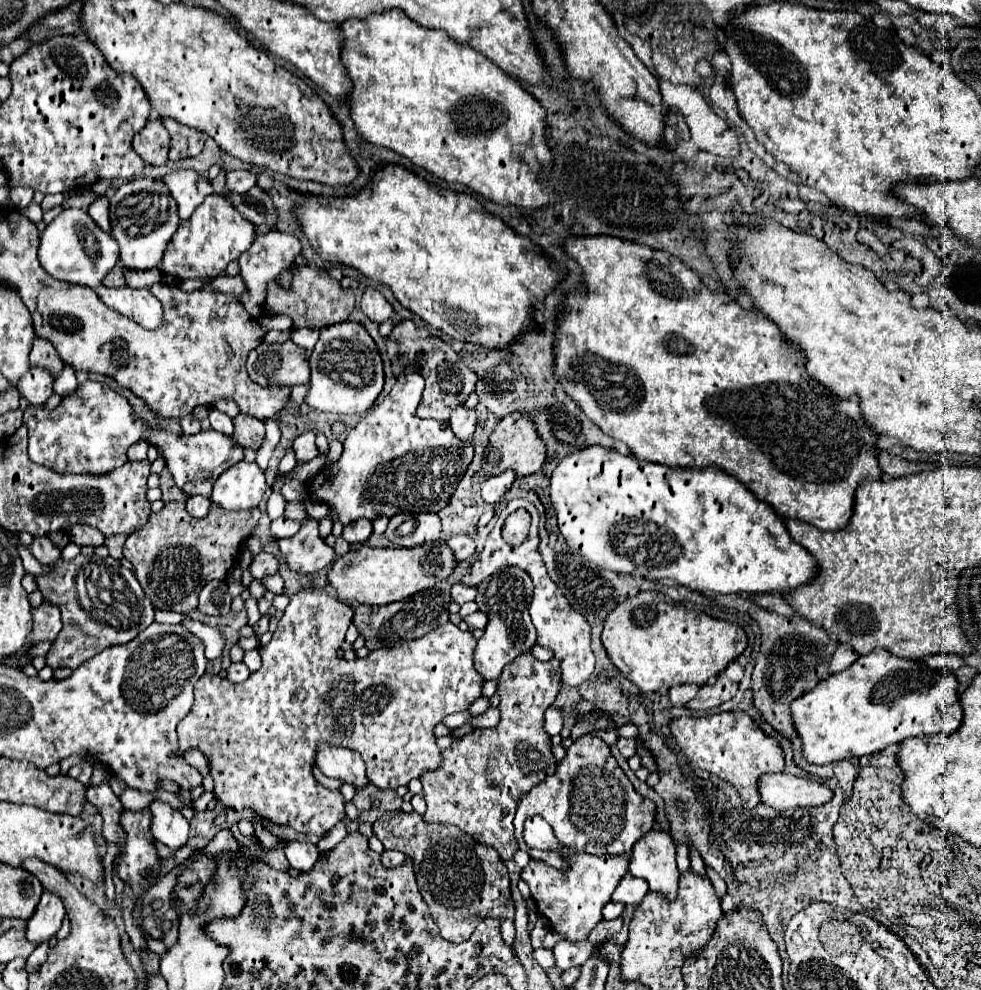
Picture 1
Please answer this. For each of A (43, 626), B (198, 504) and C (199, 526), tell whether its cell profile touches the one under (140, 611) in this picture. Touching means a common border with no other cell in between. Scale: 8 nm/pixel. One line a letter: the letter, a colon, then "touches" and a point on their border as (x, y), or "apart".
A: touches (60, 616)
B: apart
C: touches (143, 589)

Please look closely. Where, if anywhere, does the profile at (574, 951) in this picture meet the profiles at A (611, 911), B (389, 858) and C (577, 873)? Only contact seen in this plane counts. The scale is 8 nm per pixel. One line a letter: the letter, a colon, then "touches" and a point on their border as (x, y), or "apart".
A: apart
B: apart
C: touches (574, 942)

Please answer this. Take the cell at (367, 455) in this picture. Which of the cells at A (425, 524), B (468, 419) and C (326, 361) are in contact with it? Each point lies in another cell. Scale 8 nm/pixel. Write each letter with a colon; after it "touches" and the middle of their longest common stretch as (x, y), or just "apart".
A: touches (414, 513)
B: touches (455, 435)
C: touches (368, 410)

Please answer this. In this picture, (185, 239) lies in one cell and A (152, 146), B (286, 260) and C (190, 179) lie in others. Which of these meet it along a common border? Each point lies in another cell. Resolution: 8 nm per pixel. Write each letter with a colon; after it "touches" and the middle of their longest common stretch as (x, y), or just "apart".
A: apart
B: touches (247, 249)
C: touches (197, 207)

